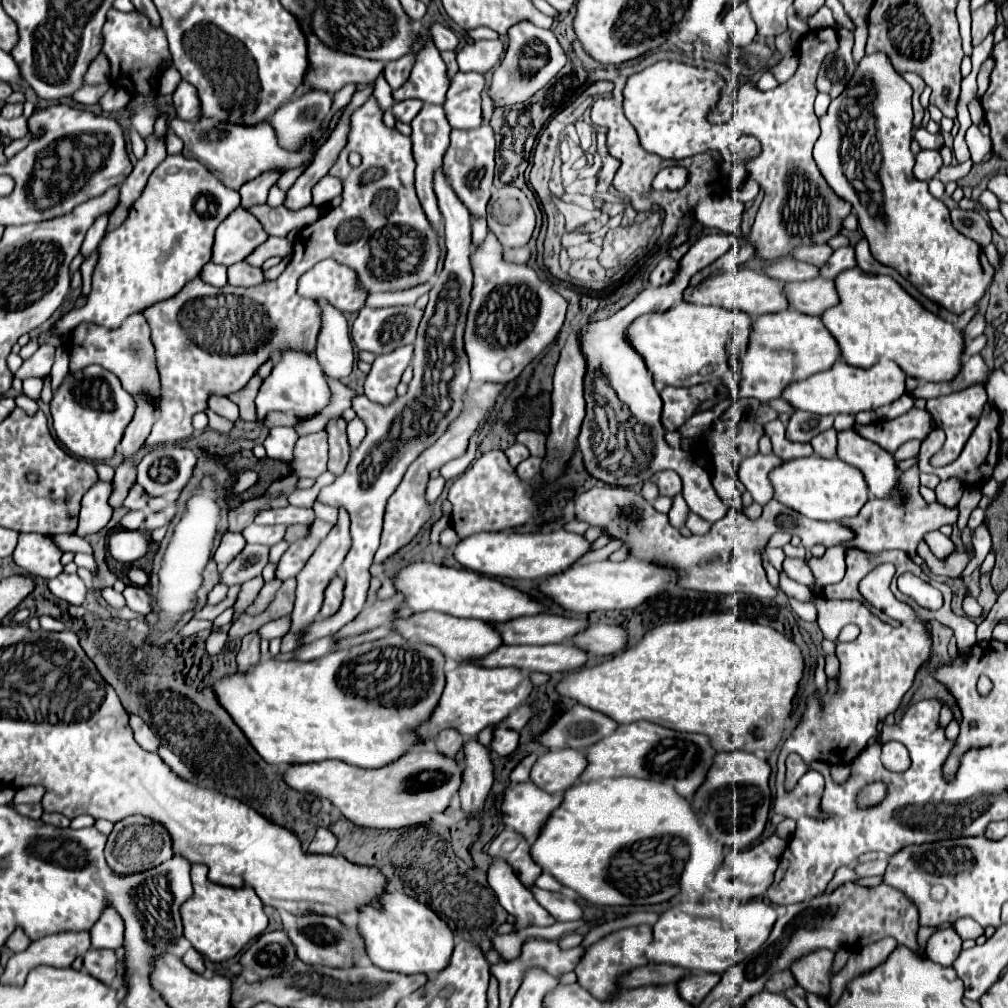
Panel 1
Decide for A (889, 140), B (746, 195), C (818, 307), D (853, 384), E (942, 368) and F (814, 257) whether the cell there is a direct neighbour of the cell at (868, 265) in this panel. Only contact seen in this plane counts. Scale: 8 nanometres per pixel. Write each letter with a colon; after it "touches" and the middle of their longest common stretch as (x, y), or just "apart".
A: touches (873, 255)
B: apart
C: apart
D: apart
E: touches (869, 272)
F: apart

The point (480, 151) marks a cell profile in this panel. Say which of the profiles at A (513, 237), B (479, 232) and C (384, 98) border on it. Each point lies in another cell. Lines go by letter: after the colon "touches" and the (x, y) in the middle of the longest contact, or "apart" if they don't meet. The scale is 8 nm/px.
A: touches (488, 201)
B: touches (479, 218)
C: apart

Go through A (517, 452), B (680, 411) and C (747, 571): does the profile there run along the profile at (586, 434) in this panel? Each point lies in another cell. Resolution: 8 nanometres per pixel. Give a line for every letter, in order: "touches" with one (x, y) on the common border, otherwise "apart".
A: apart
B: touches (661, 412)
C: touches (614, 485)

